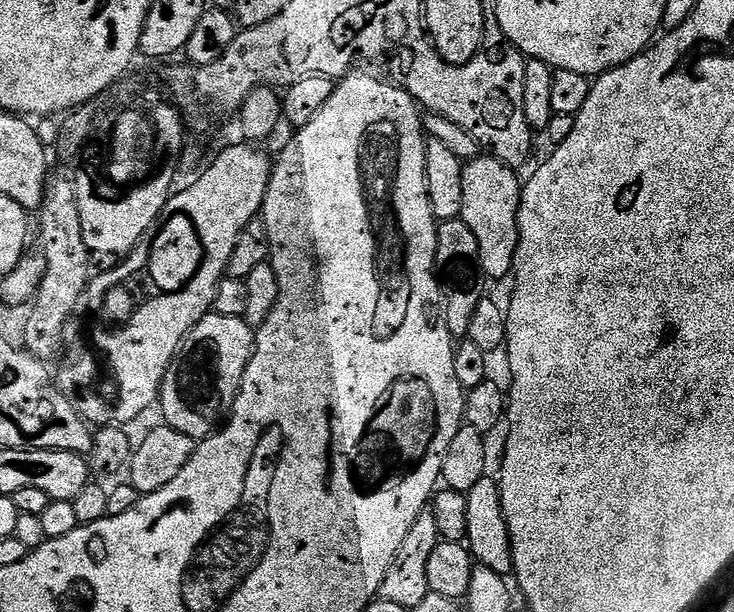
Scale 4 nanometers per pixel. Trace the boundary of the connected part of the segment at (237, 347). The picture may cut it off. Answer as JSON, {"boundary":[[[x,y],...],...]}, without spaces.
{"boundary":[[[214,310],[202,317],[186,334],[186,338],[176,351],[166,378],[160,383],[158,409],[164,415],[163,423],[169,428],[186,434],[194,441],[207,440],[225,423],[232,411],[236,395],[240,393],[240,383],[244,380],[244,371],[252,357],[254,347],[254,329],[242,316],[223,316]]]}

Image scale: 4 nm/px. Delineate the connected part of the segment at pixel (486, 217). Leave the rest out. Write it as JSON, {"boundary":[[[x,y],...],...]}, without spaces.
{"boundary":[[[481,154],[474,160],[464,164],[462,170],[462,210],[459,219],[464,220],[466,226],[478,240],[478,253],[481,254],[481,270],[489,281],[509,279],[512,276],[514,258],[520,241],[518,230],[518,214],[520,213],[520,193],[522,180],[519,180],[517,169],[509,168],[502,161],[491,154]]]}

